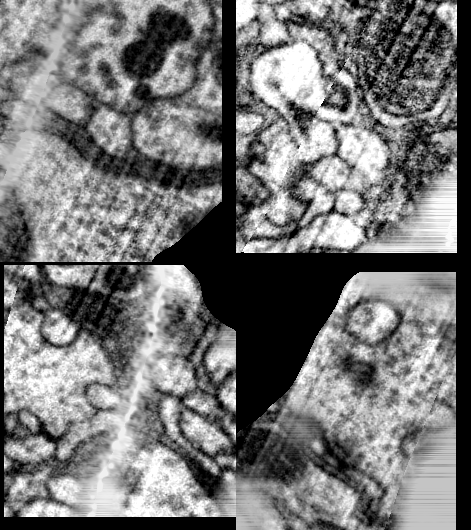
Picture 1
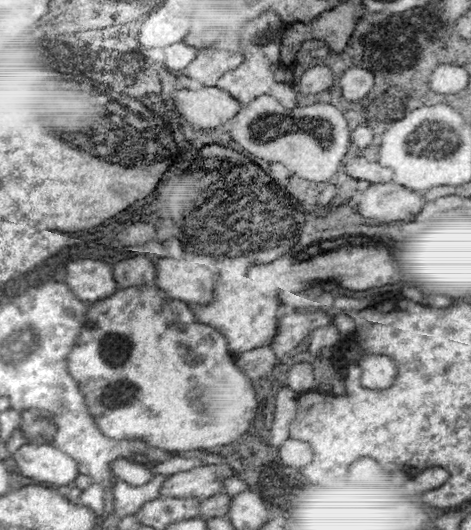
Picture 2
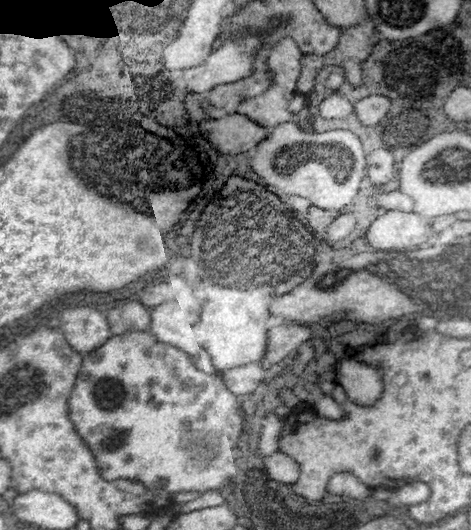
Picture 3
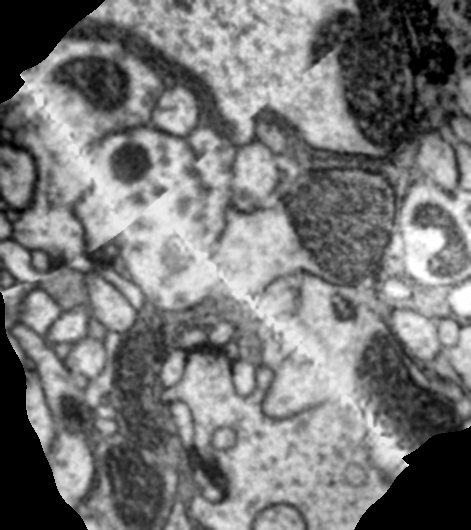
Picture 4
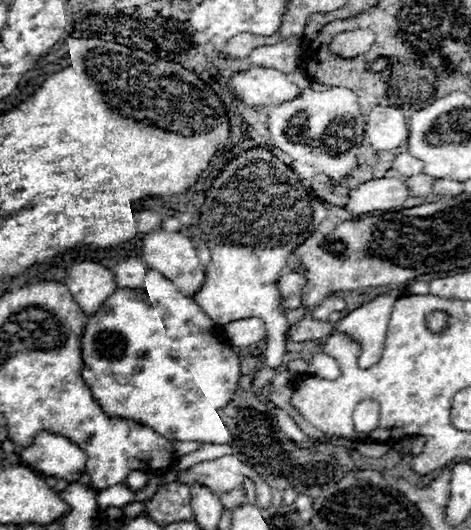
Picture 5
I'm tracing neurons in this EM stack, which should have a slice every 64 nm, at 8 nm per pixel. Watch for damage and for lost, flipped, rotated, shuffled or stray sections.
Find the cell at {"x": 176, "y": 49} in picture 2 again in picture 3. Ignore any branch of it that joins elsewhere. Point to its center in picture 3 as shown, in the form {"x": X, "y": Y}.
{"x": 234, "y": 60}

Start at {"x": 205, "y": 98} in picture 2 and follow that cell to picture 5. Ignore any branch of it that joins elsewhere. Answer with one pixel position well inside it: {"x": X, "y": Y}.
{"x": 263, "y": 86}

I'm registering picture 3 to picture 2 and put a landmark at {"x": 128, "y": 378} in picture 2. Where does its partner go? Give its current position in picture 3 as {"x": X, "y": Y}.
{"x": 120, "y": 423}

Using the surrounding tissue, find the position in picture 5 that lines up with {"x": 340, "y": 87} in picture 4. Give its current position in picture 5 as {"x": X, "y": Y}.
{"x": 137, "y": 134}

